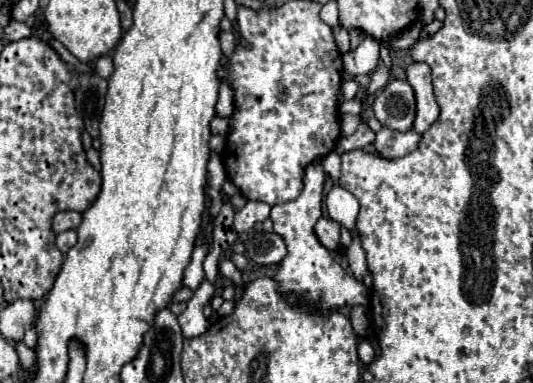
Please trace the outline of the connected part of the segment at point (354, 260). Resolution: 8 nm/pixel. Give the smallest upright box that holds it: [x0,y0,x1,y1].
[346,232,368,282]

